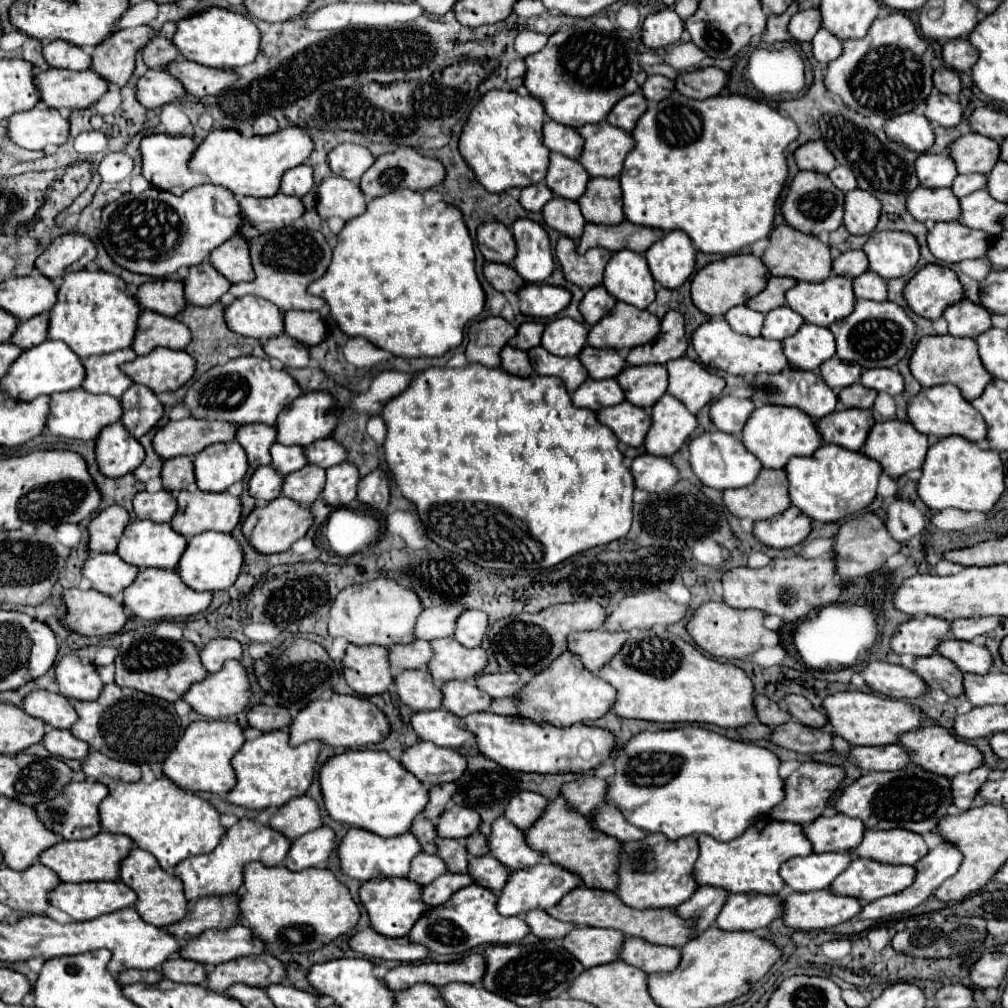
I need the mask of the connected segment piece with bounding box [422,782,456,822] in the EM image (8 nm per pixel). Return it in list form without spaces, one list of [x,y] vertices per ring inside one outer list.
[[[452,782],[432,786],[430,792],[428,792],[428,794],[430,794],[430,800],[428,800],[426,808],[422,810],[424,818],[428,818],[428,820],[434,822],[434,820],[440,816],[440,812],[444,812],[446,804],[448,804],[450,798],[452,798],[452,792],[456,792],[456,784],[452,784]]]

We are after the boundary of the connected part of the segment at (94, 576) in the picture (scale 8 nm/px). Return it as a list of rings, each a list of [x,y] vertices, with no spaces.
[[[112,552],[88,558],[82,574],[94,584],[94,590],[108,596],[116,596],[124,588],[128,588],[132,580],[136,580],[138,568],[134,564],[124,562],[116,552]]]

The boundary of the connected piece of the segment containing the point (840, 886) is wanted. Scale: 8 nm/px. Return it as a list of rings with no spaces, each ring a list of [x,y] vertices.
[[[852,860],[850,866],[830,884],[832,894],[858,898],[860,904],[896,894],[916,876],[914,866],[874,864],[874,860]]]

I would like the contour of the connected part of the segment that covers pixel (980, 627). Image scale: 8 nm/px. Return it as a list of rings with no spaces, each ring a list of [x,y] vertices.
[[[980,616],[980,618],[960,618],[952,620],[950,636],[956,640],[972,640],[976,636],[984,636],[1000,626],[1000,616]]]

